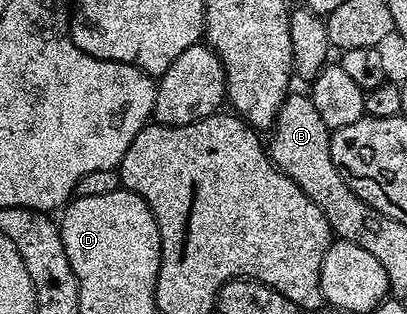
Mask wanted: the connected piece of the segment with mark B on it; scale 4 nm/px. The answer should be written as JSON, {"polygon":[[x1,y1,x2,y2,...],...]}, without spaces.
{"polygon":[[289,92,276,115,275,124,270,129,272,138,267,138,268,156,278,169,298,183,302,191,326,215,328,225,333,229,334,223,340,223,340,215,346,215,348,209,354,209,354,201,364,202,342,179,338,167,334,167,334,159,330,155,331,132,322,123,322,115,318,115,318,107,314,107,311,96,307,92]]}

